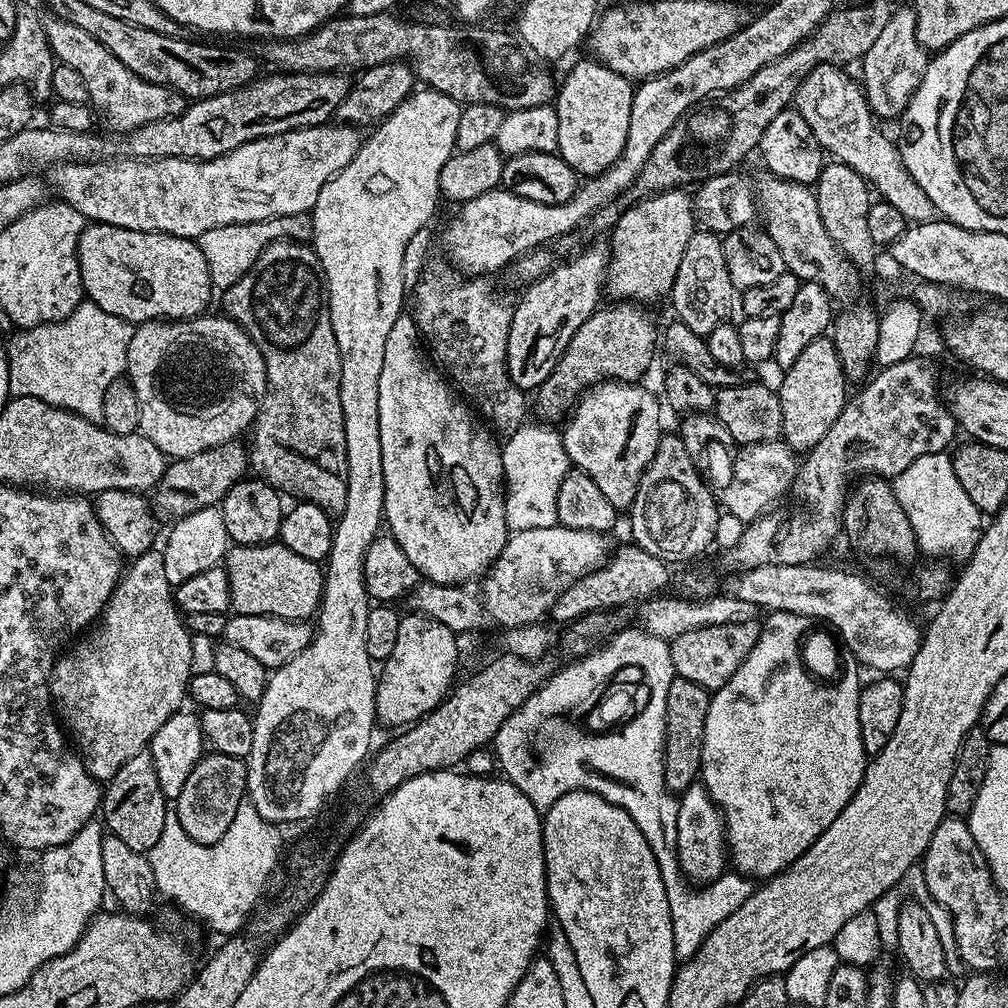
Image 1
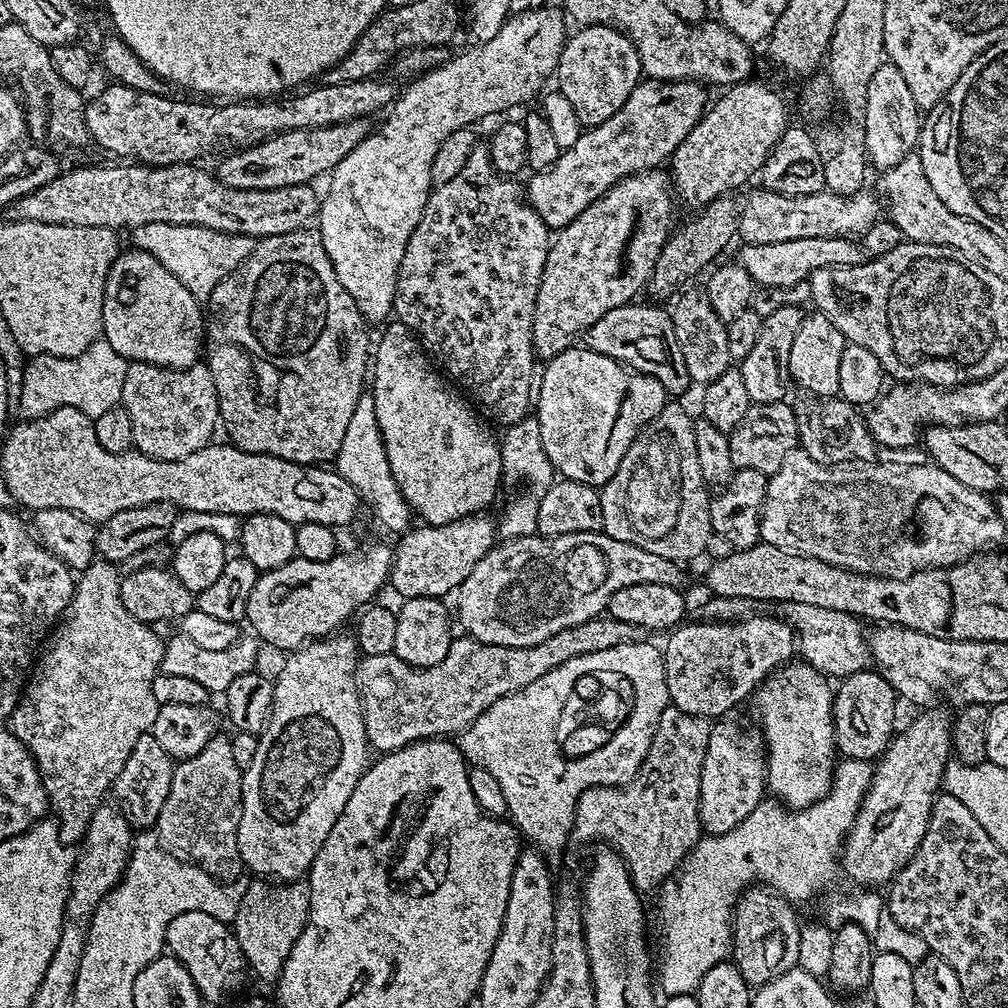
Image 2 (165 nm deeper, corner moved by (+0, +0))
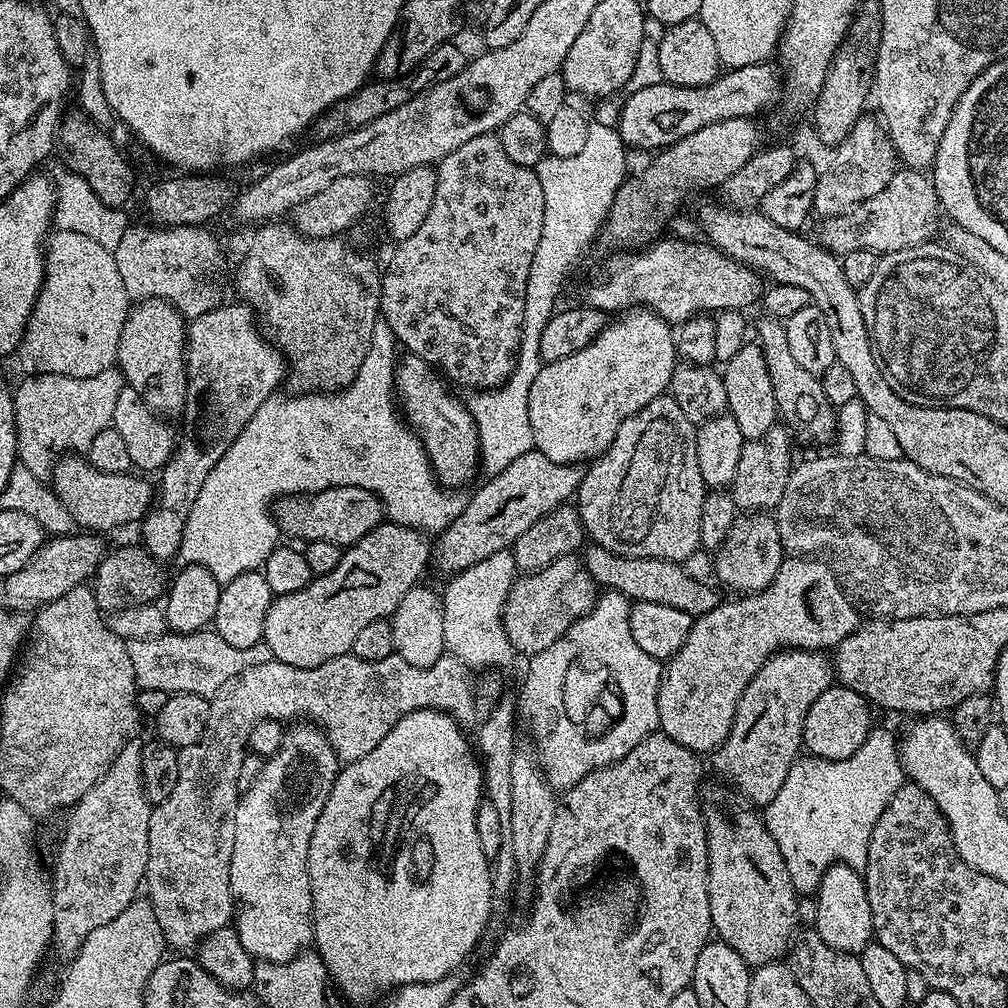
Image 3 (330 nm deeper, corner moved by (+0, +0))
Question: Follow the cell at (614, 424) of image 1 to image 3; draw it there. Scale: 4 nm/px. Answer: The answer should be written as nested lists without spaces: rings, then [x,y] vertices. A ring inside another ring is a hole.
[[[639,306],[617,315],[578,354],[570,354],[558,362],[544,364],[538,370],[538,378],[530,386],[528,409],[530,430],[535,451],[546,454],[550,462],[579,465],[580,460],[595,461],[614,442],[622,422],[626,422],[638,410],[642,410],[654,398],[665,395],[672,382],[672,371],[678,363],[676,338],[673,325],[662,319],[657,312]]]

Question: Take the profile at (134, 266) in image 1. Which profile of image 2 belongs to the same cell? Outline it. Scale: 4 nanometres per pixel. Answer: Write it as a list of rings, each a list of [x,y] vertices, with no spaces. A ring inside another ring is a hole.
[[[121,251],[120,255],[116,257],[116,261],[110,266],[110,274],[106,274],[106,290],[102,302],[103,339],[108,340],[110,346],[114,346],[114,350],[118,350],[118,354],[122,354],[122,358],[129,362],[156,364],[159,368],[189,368],[191,364],[195,364],[201,359],[202,349],[206,344],[206,316],[202,311],[201,301],[196,300],[194,294],[190,294],[190,290],[186,290],[186,286],[182,286],[182,282],[174,274],[170,274],[170,270],[166,270],[166,266],[162,266],[162,262],[158,262],[158,258],[154,258],[148,252],[131,251]]]

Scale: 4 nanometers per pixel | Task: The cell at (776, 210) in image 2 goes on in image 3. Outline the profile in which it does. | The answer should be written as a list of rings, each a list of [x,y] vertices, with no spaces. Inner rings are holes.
[[[901,167],[892,175],[886,190],[882,190],[882,194],[874,194],[874,198],[863,200],[850,212],[827,217],[823,221],[824,229],[821,230],[818,240],[829,252],[837,254],[854,250],[870,250],[877,254],[887,254],[929,243],[935,237],[932,235],[936,232],[936,223],[939,222],[940,216],[942,220],[940,199],[936,197],[936,188],[932,185],[931,179],[923,171]]]

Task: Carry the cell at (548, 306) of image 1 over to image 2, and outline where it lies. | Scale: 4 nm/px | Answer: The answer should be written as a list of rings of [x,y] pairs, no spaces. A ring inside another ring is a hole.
[[[653,170],[650,172],[642,172],[638,176],[627,176],[625,180],[617,182],[605,196],[598,198],[590,206],[586,206],[586,210],[582,210],[582,214],[578,214],[578,218],[574,218],[574,222],[570,222],[566,227],[559,229],[559,231],[555,233],[554,239],[548,245],[546,266],[542,270],[542,282],[538,286],[538,298],[534,306],[532,347],[535,355],[539,357],[539,359],[541,356],[541,361],[547,362],[553,360],[558,354],[565,352],[567,348],[573,347],[573,345],[577,343],[578,338],[583,337],[588,328],[594,326],[594,322],[598,322],[598,318],[602,318],[602,314],[606,314],[610,310],[614,310],[623,304],[633,303],[633,301],[639,297],[636,295],[638,295],[643,288],[645,291],[646,285],[652,279],[654,266],[658,262],[658,254],[664,248],[665,242],[668,241],[670,229],[673,227],[672,200],[674,201],[674,189],[667,171]]]

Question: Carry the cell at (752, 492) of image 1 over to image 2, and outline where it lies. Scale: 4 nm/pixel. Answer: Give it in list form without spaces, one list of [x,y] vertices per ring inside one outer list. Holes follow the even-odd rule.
[[[797,450],[789,454],[786,462],[773,476],[768,477],[764,505],[760,511],[760,538],[770,546],[785,548],[788,552],[797,552],[822,562],[830,562],[839,568],[851,572],[861,572],[863,576],[908,576],[912,572],[921,572],[924,568],[948,568],[951,564],[961,564],[970,556],[983,553],[993,546],[1000,546],[1004,540],[1006,527],[999,517],[995,503],[985,493],[962,486],[958,478],[946,474],[944,468],[937,468],[931,463],[922,465],[888,465],[881,462],[865,463],[863,466],[833,466],[819,464],[808,457],[804,451]]]

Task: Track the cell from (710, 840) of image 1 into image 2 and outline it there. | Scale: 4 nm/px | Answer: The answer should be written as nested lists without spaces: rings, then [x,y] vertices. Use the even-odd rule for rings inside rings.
[[[724,724],[713,727],[710,734],[710,746],[706,746],[706,759],[702,762],[702,786],[698,798],[698,814],[700,826],[705,833],[708,832],[715,838],[727,837],[730,830],[734,830],[760,805],[766,796],[766,781],[768,779],[768,757],[761,737],[746,736],[745,732],[736,724]]]

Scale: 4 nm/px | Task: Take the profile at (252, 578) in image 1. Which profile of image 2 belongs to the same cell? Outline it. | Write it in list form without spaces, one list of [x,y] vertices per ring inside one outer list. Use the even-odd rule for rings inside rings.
[[[372,544],[365,552],[352,552],[349,556],[338,554],[326,562],[310,562],[306,558],[297,556],[296,559],[286,562],[286,566],[278,566],[269,572],[257,575],[254,590],[250,590],[248,603],[247,623],[252,623],[251,631],[265,645],[272,648],[281,648],[284,654],[303,648],[305,644],[331,636],[344,623],[351,621],[358,610],[363,609],[369,602],[375,601],[380,587],[389,583],[392,575],[393,549],[384,544]]]

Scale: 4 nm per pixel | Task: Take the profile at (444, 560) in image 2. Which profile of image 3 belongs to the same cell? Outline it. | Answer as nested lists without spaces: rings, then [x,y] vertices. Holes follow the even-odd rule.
[[[535,450],[522,454],[522,458],[514,458],[506,470],[497,476],[488,476],[485,484],[477,490],[465,503],[462,514],[454,518],[454,522],[439,533],[434,540],[434,564],[447,574],[455,574],[482,562],[482,558],[490,558],[490,554],[507,552],[515,544],[517,538],[526,534],[538,518],[550,514],[556,508],[567,505],[575,497],[576,489],[580,487],[581,469],[575,464],[559,464],[550,462],[546,454]]]

